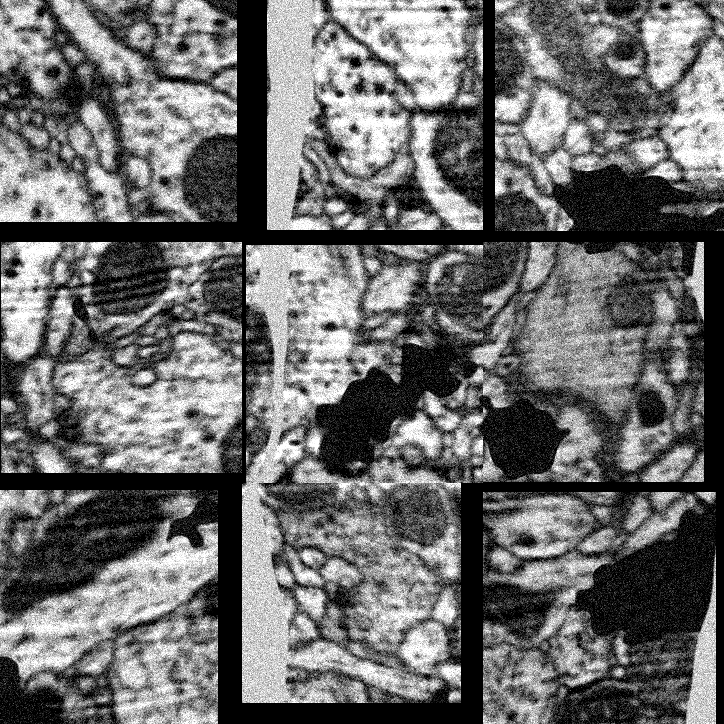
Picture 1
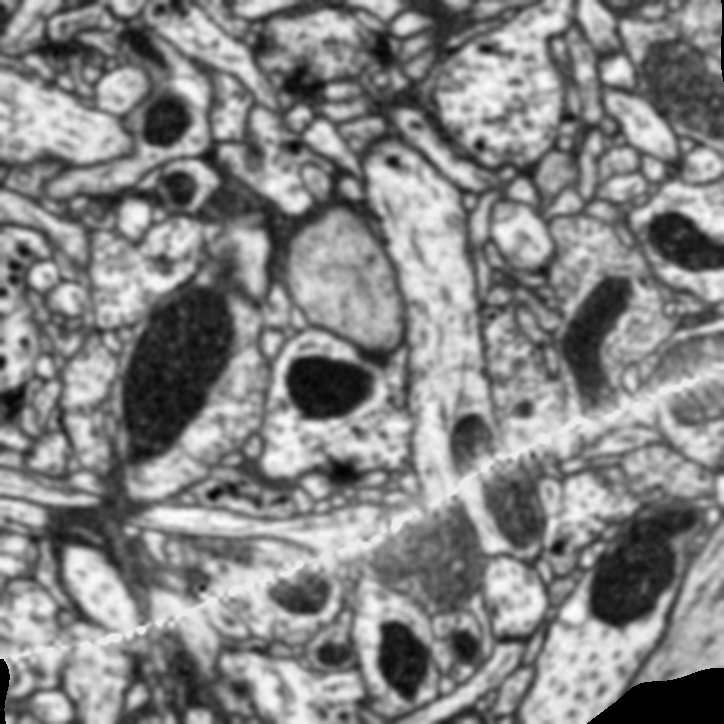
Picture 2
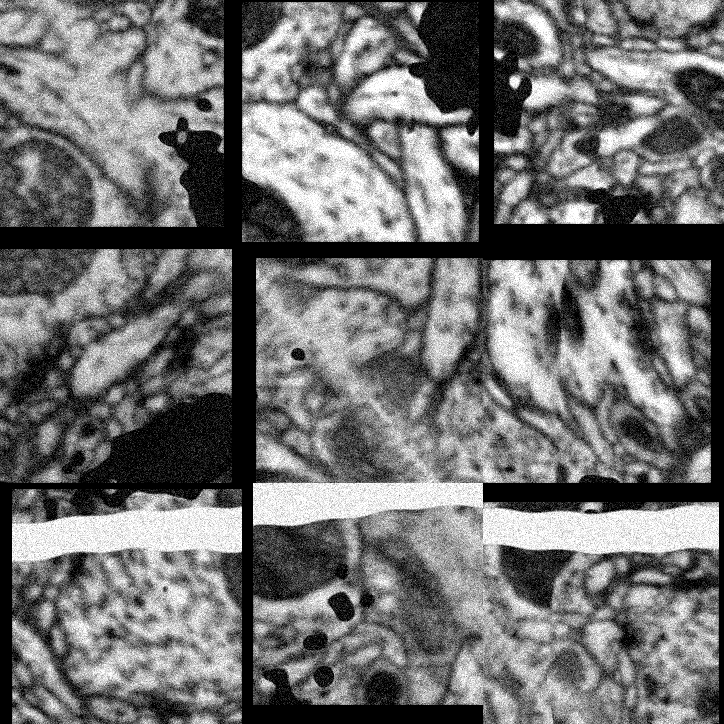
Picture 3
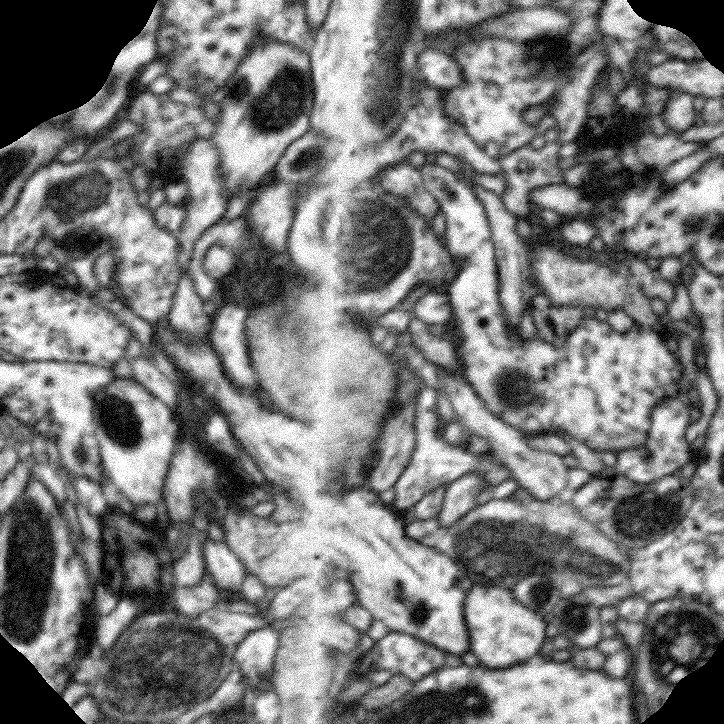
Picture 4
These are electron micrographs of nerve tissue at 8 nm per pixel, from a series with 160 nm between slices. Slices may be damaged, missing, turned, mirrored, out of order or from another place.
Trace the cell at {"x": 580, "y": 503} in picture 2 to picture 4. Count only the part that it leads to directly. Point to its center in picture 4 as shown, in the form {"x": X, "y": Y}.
{"x": 400, "y": 652}

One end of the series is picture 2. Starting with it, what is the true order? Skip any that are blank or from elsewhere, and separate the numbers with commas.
2, 4, 1, 3

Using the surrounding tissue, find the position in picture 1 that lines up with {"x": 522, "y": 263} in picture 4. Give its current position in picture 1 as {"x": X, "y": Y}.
{"x": 125, "y": 66}

